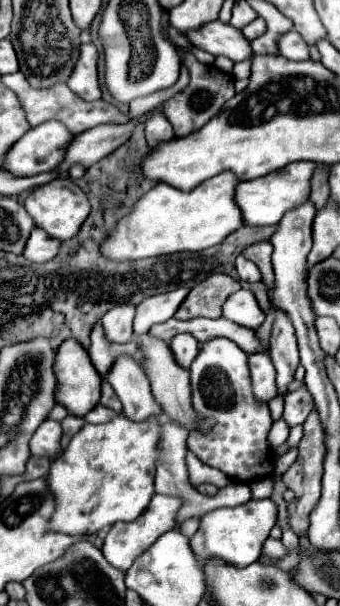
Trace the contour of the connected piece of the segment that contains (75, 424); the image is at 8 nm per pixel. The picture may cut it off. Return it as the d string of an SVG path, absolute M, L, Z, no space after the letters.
M67 415L63 421L61 421L61 427L63 427L63 437L61 437L61 451L65 451L65 447L69 445L69 441L73 439L73 435L83 427L85 419L79 419L75 415Z

